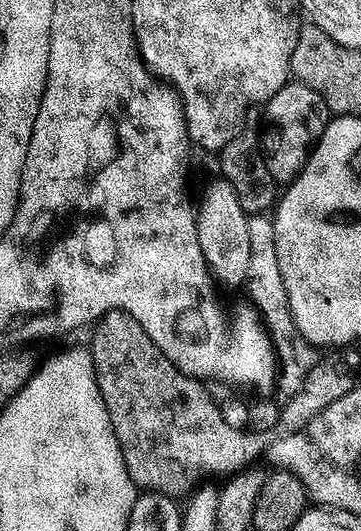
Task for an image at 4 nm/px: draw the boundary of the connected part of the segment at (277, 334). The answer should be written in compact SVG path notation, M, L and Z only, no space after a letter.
M268 216L249 217L246 232L250 236L250 268L246 291L248 299L262 317L268 335L272 337L272 350L278 363L278 390L291 396L302 388L306 376L318 359L317 347L309 344L298 332L294 316L290 316L290 304L286 300L286 284L282 284L282 271L278 268L278 248L274 248L274 224Z

